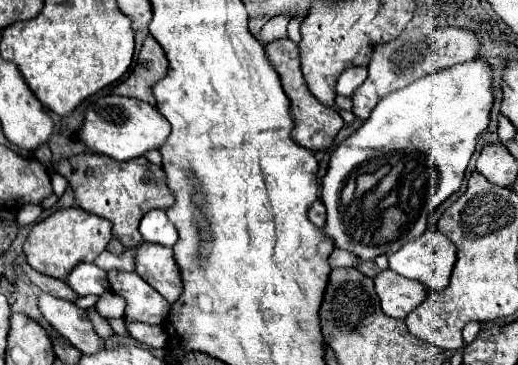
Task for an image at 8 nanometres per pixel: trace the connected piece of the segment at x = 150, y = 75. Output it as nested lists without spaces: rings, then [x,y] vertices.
[[[147,36],[143,42],[143,48],[139,52],[137,66],[133,68],[133,72],[127,80],[119,82],[113,88],[113,94],[131,96],[131,98],[139,98],[149,104],[155,104],[151,88],[161,78],[165,78],[165,74],[167,74],[167,58],[163,54],[163,48],[155,42],[153,36]]]

